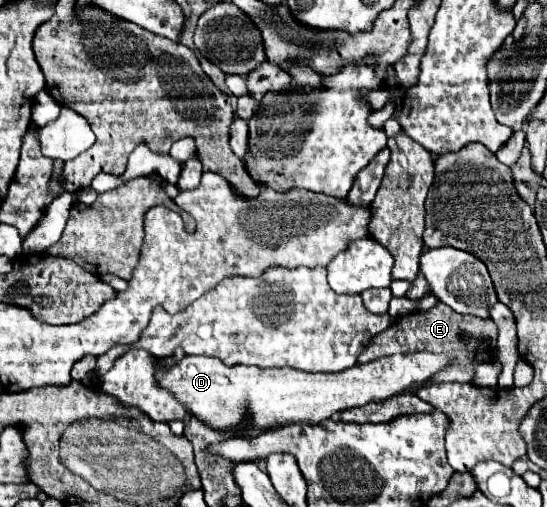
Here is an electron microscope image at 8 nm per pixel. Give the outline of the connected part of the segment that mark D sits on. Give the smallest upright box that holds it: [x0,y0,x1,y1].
[158,353,450,431]

